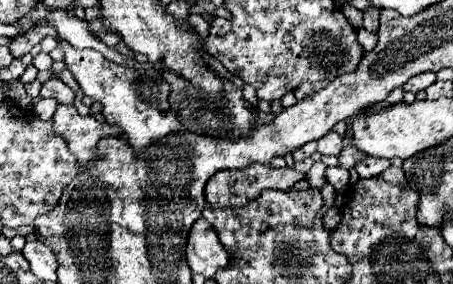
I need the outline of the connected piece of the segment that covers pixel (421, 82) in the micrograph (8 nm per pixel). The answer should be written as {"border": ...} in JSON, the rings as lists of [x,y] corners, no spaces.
{"border":[[[423,72],[419,76],[413,76],[409,78],[405,84],[403,84],[403,90],[405,92],[419,92],[419,90],[425,90],[427,86],[431,86],[435,82],[435,74],[433,72]]]}

